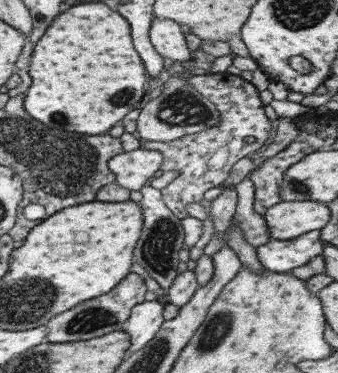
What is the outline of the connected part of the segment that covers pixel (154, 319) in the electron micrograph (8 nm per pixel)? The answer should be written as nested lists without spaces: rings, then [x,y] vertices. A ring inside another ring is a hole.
[[[144,301],[133,308],[132,318],[128,321],[126,330],[132,335],[133,345],[128,352],[131,357],[136,351],[141,351],[160,331],[165,321],[164,305],[161,301]]]

